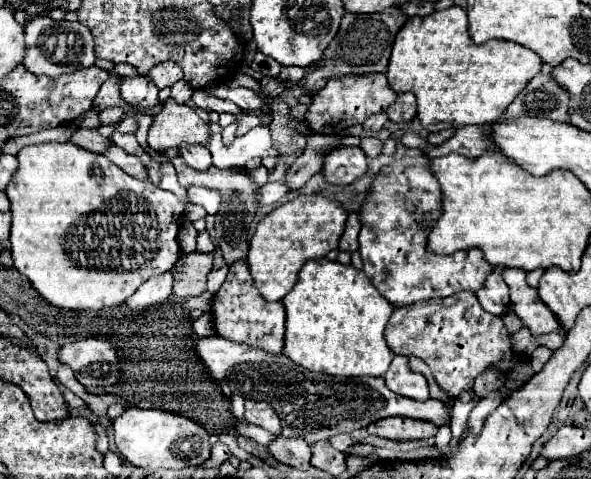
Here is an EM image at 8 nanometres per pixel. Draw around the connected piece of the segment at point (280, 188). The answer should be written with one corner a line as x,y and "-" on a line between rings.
282,179
282,181
276,181
276,183
266,183
266,185
258,191
256,203
260,203
260,207
272,205
272,203
282,201
288,193
290,193
290,189
288,189
288,185
286,185
284,179

